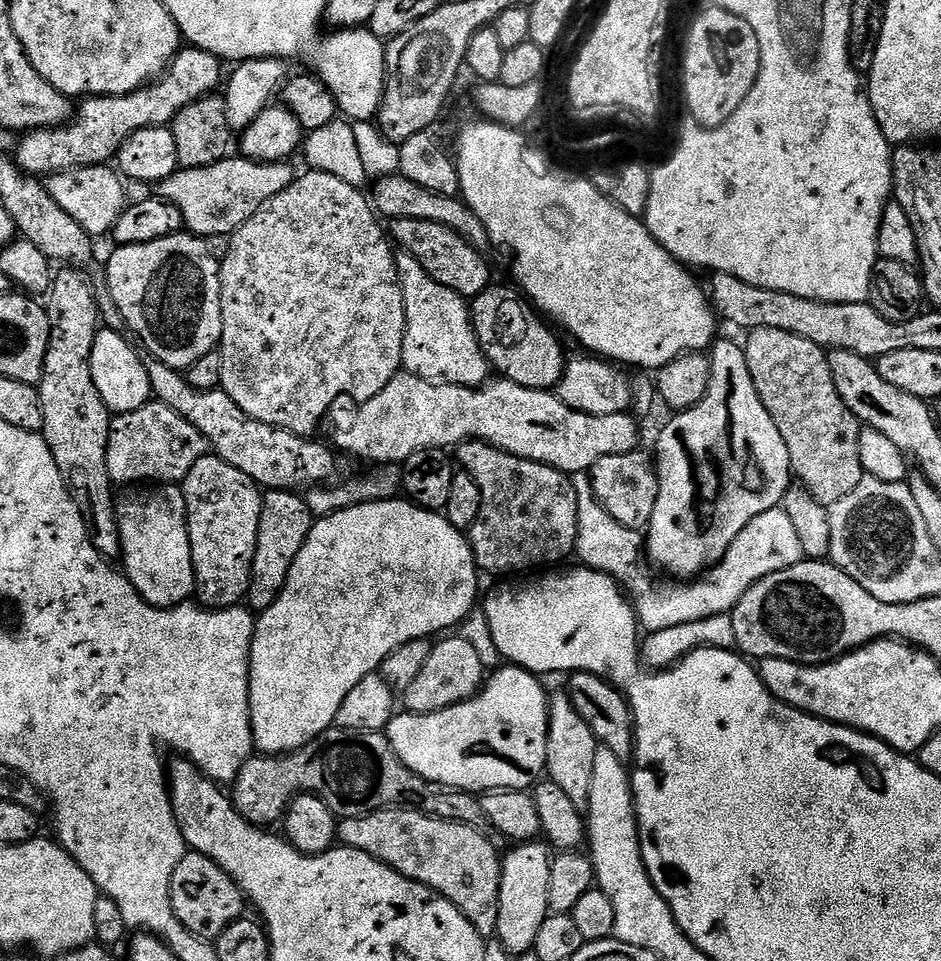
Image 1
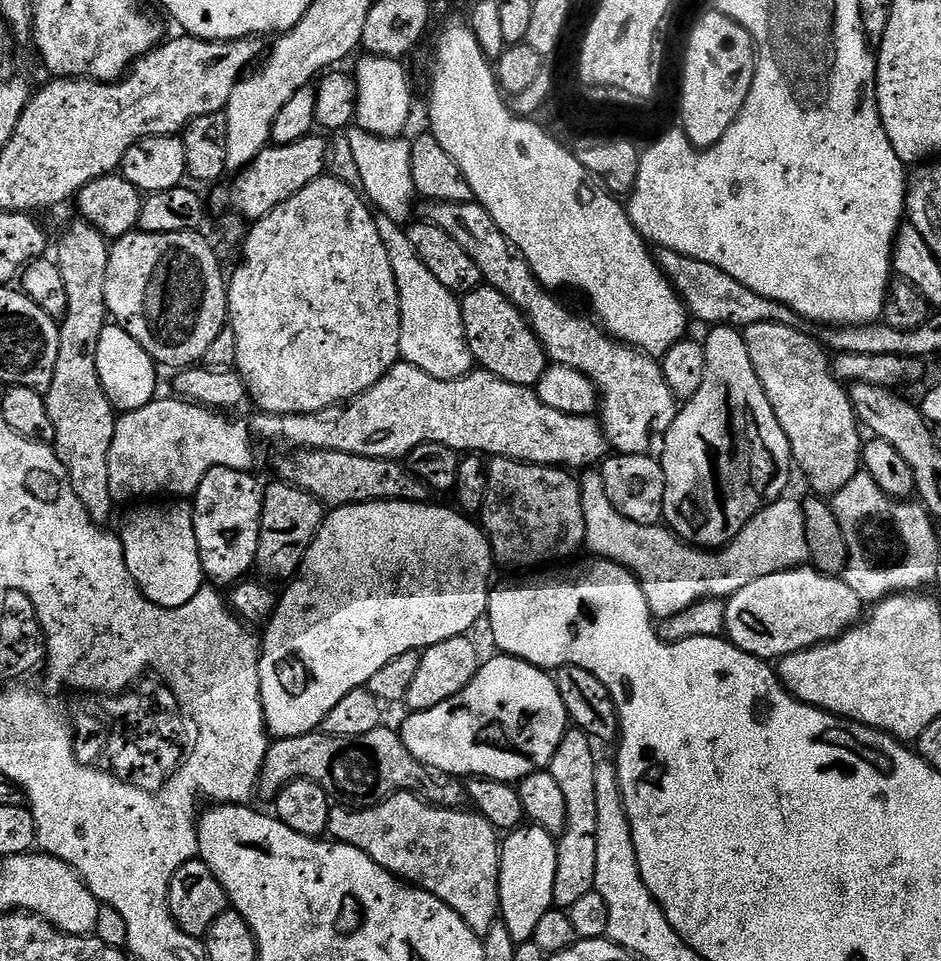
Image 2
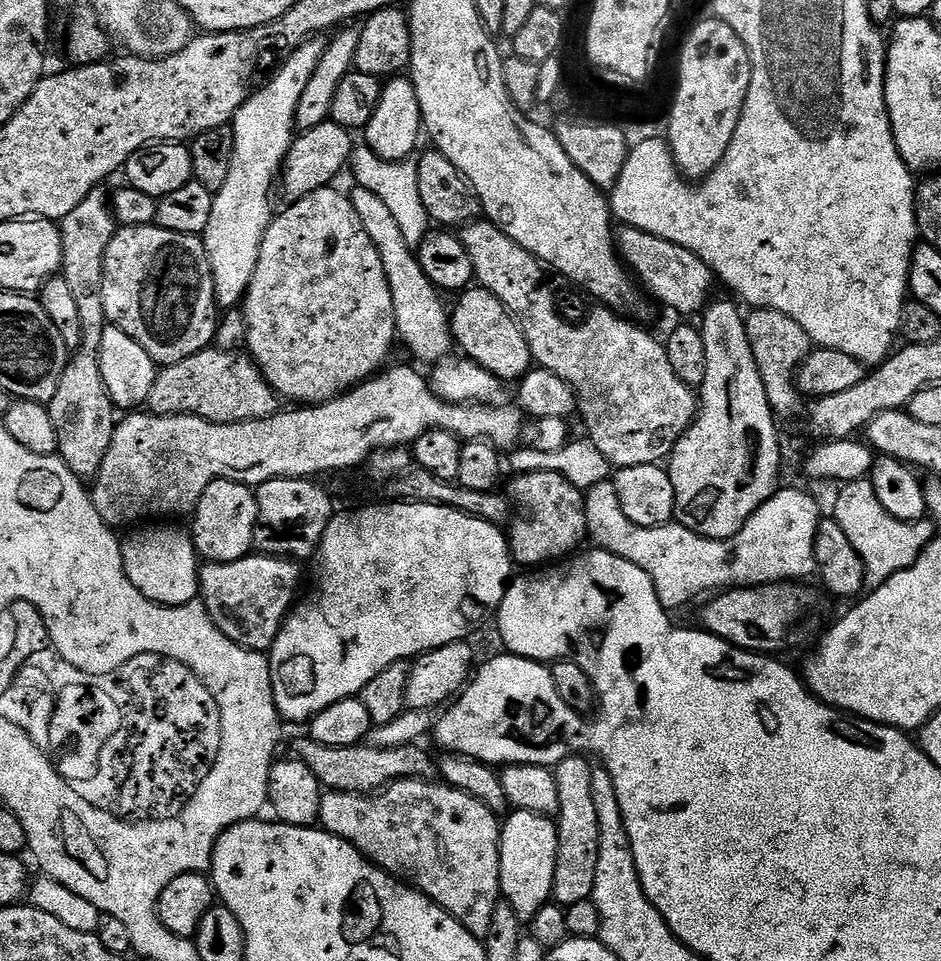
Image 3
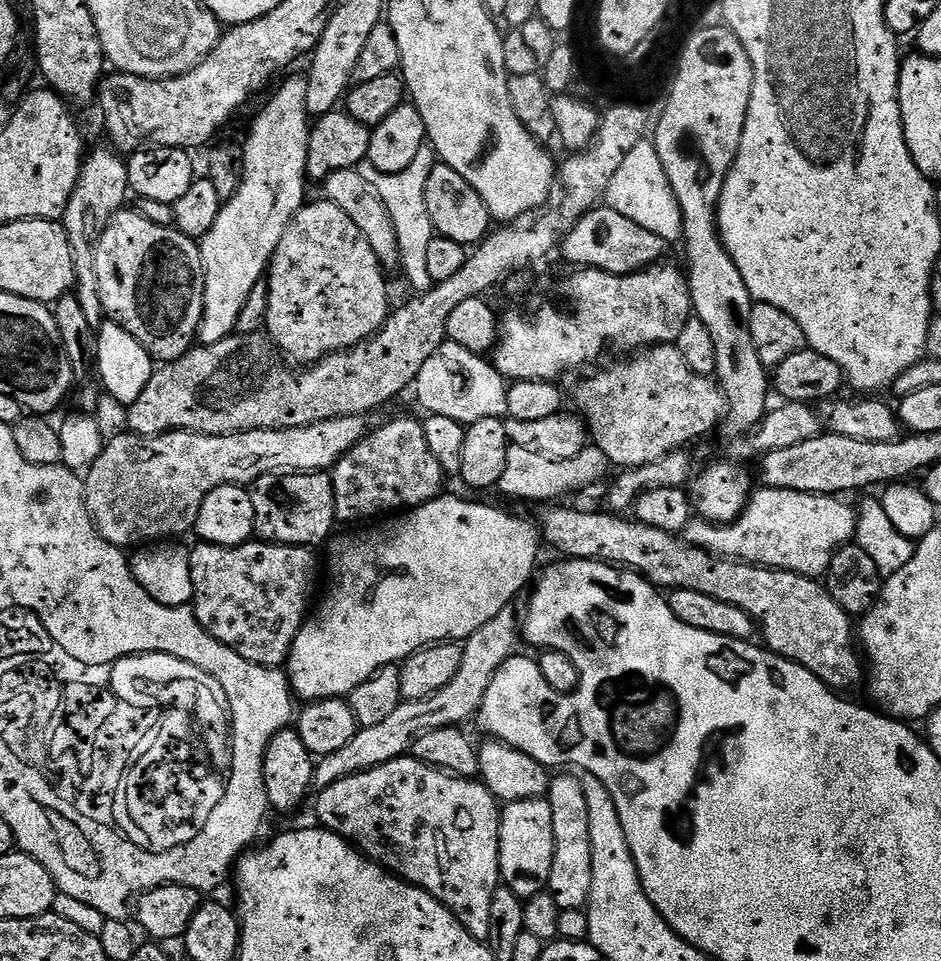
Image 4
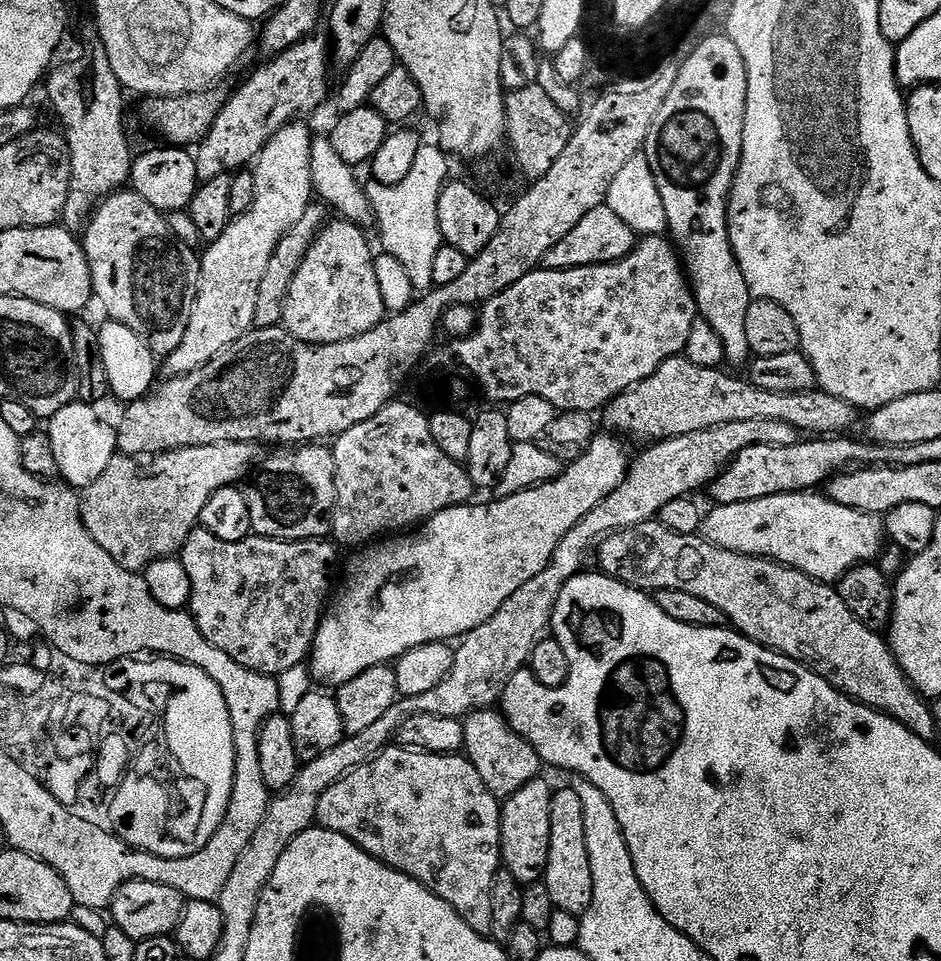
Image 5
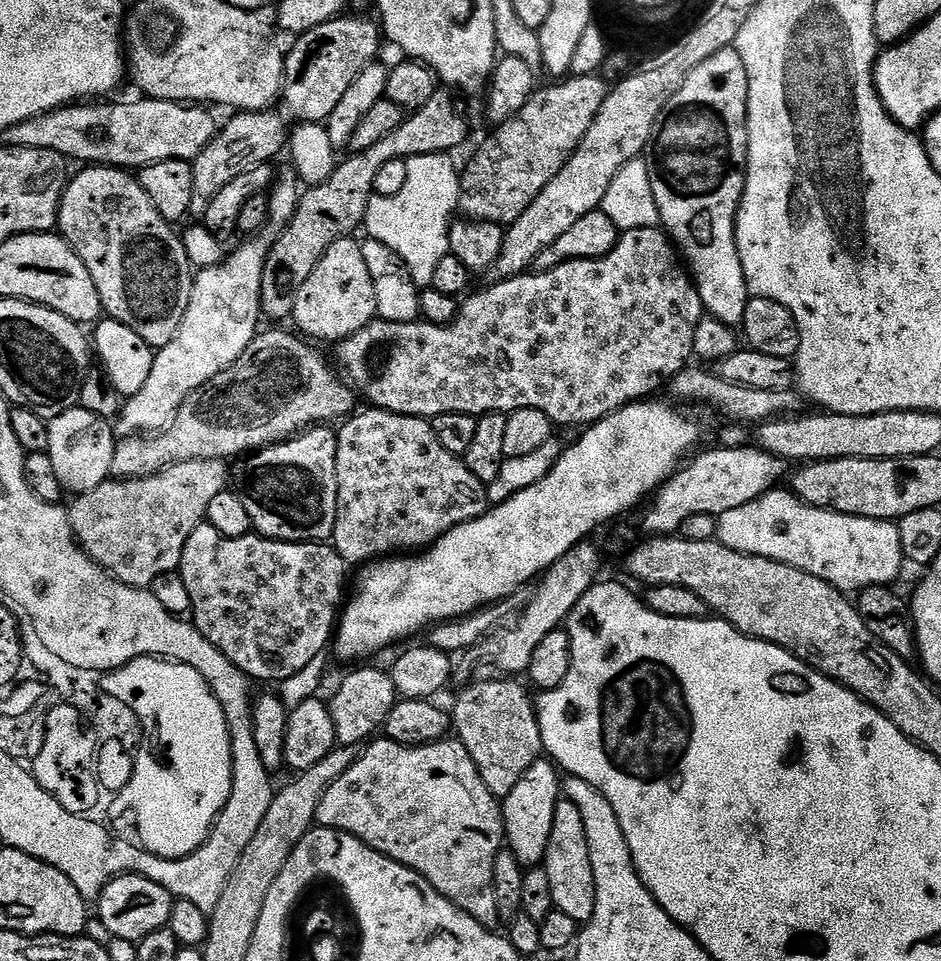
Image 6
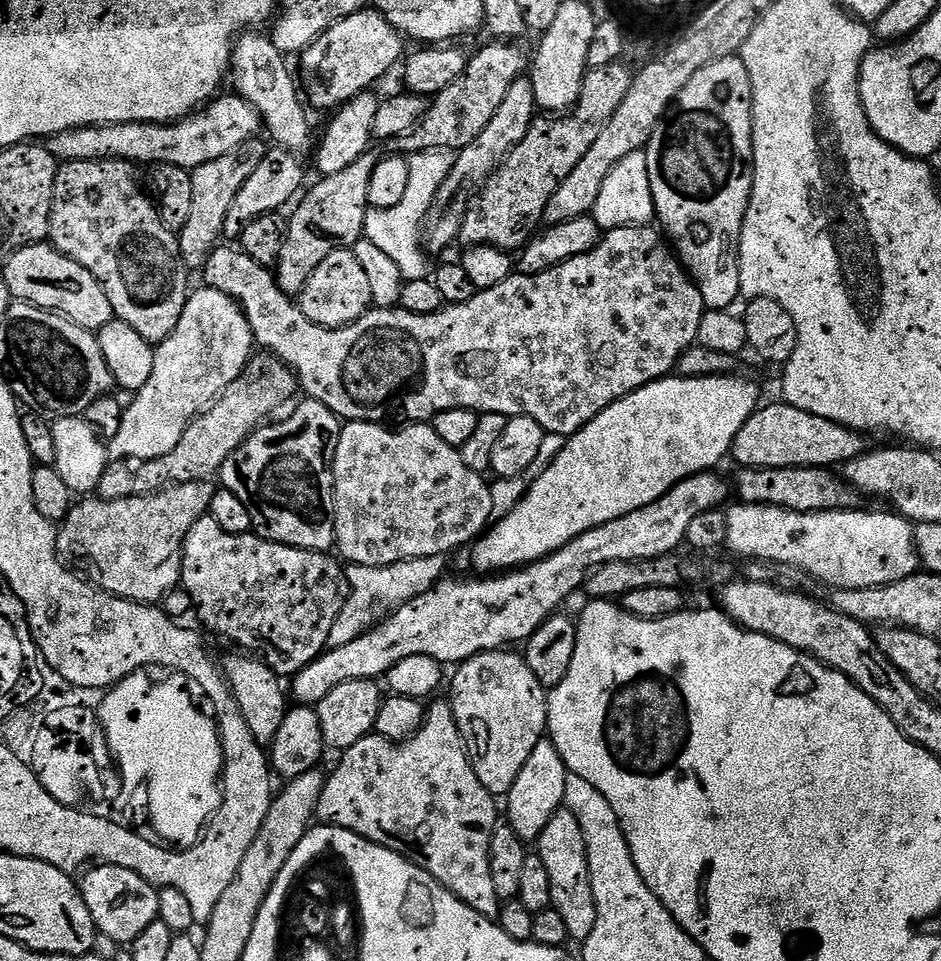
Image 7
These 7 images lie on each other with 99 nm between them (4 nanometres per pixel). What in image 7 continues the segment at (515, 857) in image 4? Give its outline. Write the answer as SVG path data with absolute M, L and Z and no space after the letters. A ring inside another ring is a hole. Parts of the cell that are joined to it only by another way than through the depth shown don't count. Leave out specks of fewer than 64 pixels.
M551 739L540 740L538 746L530 750L530 758L526 758L526 766L522 766L522 774L518 774L514 786L506 797L507 823L512 825L525 842L539 841L542 830L546 830L546 822L550 822L555 812L561 811L566 794L566 778L569 775L562 754L558 754Z

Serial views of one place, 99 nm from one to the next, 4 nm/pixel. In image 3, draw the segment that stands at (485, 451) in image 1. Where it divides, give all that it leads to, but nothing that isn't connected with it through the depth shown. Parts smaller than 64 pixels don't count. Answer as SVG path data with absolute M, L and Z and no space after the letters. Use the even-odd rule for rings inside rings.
M553 472L516 474L511 478L506 495L517 509L524 508L528 515L528 520L513 519L506 532L513 561L524 567L521 569L536 570L571 557L588 536L585 493Z

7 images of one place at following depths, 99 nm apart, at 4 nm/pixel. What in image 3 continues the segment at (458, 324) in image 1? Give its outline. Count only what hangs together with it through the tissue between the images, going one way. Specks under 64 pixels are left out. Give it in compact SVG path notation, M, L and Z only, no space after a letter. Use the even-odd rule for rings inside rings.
M356 186L350 192L350 199L358 218L362 218L362 226L366 226L366 234L370 234L370 242L374 242L374 250L378 250L378 258L382 258L382 270L386 270L386 282L390 282L390 298L394 298L394 318L396 319L396 335L426 366L433 366L443 360L453 351L452 326L450 323L450 308L440 289L436 288L430 278L422 270L422 266L416 260L414 249L406 242L402 229L398 227L398 221L394 213L386 207L386 202L374 194L374 190Z

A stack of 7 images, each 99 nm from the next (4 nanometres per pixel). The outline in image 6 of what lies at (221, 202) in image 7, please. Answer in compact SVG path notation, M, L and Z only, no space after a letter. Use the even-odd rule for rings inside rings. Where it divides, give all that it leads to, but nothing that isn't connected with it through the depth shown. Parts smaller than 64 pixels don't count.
M265 110L262 112L237 111L228 121L223 121L222 127L217 131L216 137L209 142L198 154L196 160L191 161L192 173L194 174L194 190L190 198L190 213L193 217L203 217L206 206L227 186L238 174L246 174L254 170L260 164L275 161L275 156L280 151L285 151L290 140L289 125L284 125L282 117L276 110Z

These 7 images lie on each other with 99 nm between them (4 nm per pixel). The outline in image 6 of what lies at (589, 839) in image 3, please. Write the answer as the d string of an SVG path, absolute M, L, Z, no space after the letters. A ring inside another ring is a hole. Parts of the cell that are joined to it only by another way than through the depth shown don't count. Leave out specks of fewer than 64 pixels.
M561 798L554 806L554 827L550 830L550 846L542 867L550 878L550 891L554 897L554 909L574 918L578 926L588 923L594 914L596 887L594 886L594 866L590 866L590 846L586 846L586 826L578 806L566 798Z

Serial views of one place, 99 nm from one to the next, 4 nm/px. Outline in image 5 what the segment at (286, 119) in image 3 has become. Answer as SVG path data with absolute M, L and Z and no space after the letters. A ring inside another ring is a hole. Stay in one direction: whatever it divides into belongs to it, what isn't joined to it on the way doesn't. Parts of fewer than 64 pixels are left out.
M307 123L286 124L279 128L274 138L270 138L270 142L266 142L254 161L254 202L250 210L229 220L222 238L211 241L203 249L190 326L182 342L178 342L178 350L163 357L165 377L190 374L206 366L206 362L252 331L254 310L258 306L258 286L262 286L262 274L266 274L270 254L274 254L278 242L288 233L290 226L306 214L308 205L314 200L310 178L314 133L304 124Z

